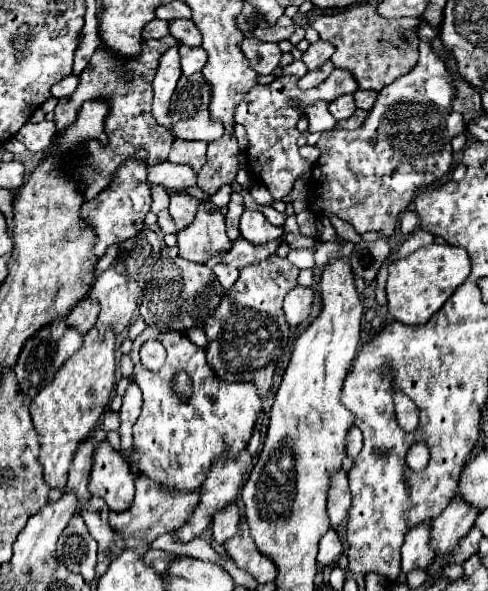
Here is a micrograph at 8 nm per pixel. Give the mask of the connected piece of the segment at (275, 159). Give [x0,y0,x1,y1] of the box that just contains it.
[234,69,358,199]

